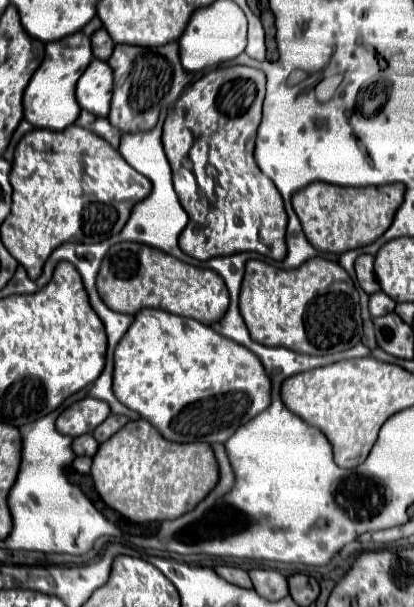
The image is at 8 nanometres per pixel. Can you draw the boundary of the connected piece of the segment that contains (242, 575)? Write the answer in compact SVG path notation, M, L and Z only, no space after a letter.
M220 565L220 567L214 567L216 573L220 573L220 577L228 579L230 583L238 585L238 587L246 587L246 589L252 589L252 581L248 577L248 573L240 567L228 567L228 565Z

